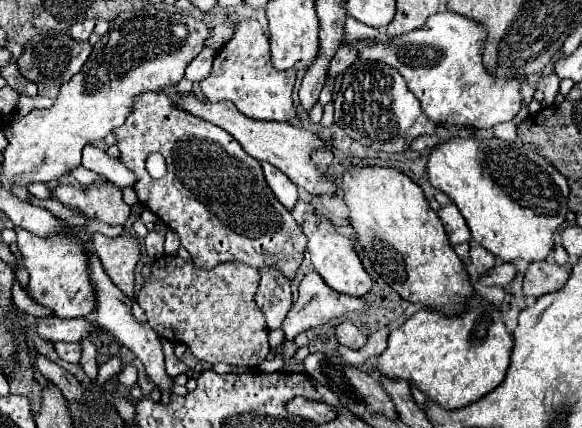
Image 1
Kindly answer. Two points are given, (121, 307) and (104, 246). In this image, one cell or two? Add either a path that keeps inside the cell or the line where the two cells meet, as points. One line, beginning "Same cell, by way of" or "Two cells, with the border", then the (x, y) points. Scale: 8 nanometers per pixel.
Two cells, with the border (91, 250), (99, 256), (103, 269), (111, 278), (111, 281), (127, 297), (133, 299)

